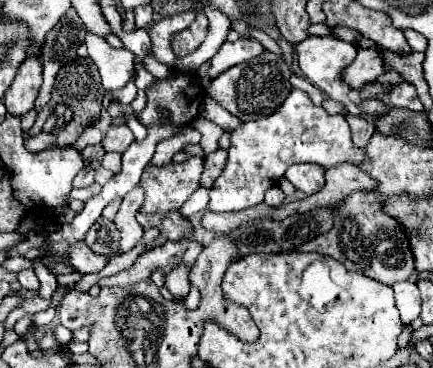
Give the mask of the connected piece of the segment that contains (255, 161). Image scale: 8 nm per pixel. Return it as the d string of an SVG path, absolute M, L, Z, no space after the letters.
M294 88L288 98L284 100L284 104L270 116L260 118L260 120L252 120L252 122L244 122L240 124L240 128L236 130L226 130L230 134L230 150L228 150L228 162L224 172L218 176L218 180L212 186L210 192L210 204L208 210L212 212L236 212L236 210L246 210L250 206L256 206L264 200L264 192L278 186L280 180L284 178L286 170L292 164L300 164L300 162L312 162L324 168L330 168L334 164L340 162L352 162L352 164L360 164L364 160L364 148L356 148L352 146L350 140L350 126L346 122L344 116L336 114L330 116L324 108L318 108L312 104L310 96L304 90Z

